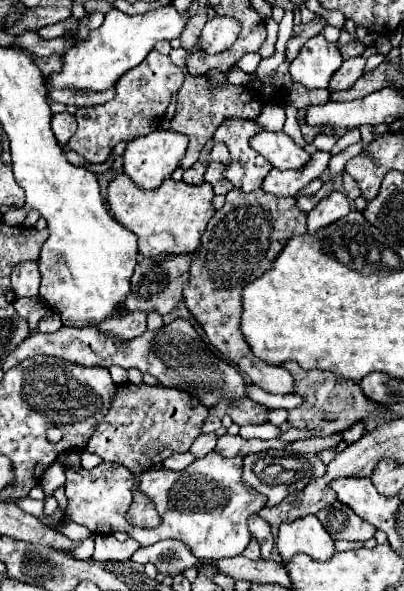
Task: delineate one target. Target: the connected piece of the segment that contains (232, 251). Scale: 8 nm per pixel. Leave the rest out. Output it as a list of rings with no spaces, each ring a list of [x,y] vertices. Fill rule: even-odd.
[[[232,189],[226,195],[224,207],[218,209],[208,221],[200,247],[196,253],[192,253],[190,279],[184,287],[186,307],[206,331],[210,343],[266,393],[294,393],[294,377],[284,367],[266,365],[244,341],[240,333],[240,295],[246,283],[270,269],[272,261],[286,245],[286,239],[302,233],[306,233],[306,213],[296,205],[296,197],[276,197],[264,193],[262,189],[252,193],[240,193],[238,189]]]

